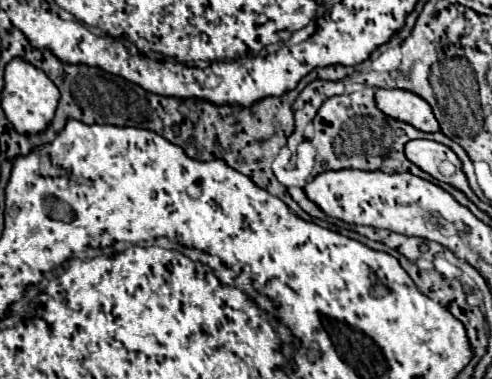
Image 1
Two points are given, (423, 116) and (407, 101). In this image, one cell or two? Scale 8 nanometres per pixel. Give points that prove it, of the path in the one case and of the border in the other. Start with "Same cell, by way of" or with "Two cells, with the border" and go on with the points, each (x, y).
Same cell, by way of (412, 110)

